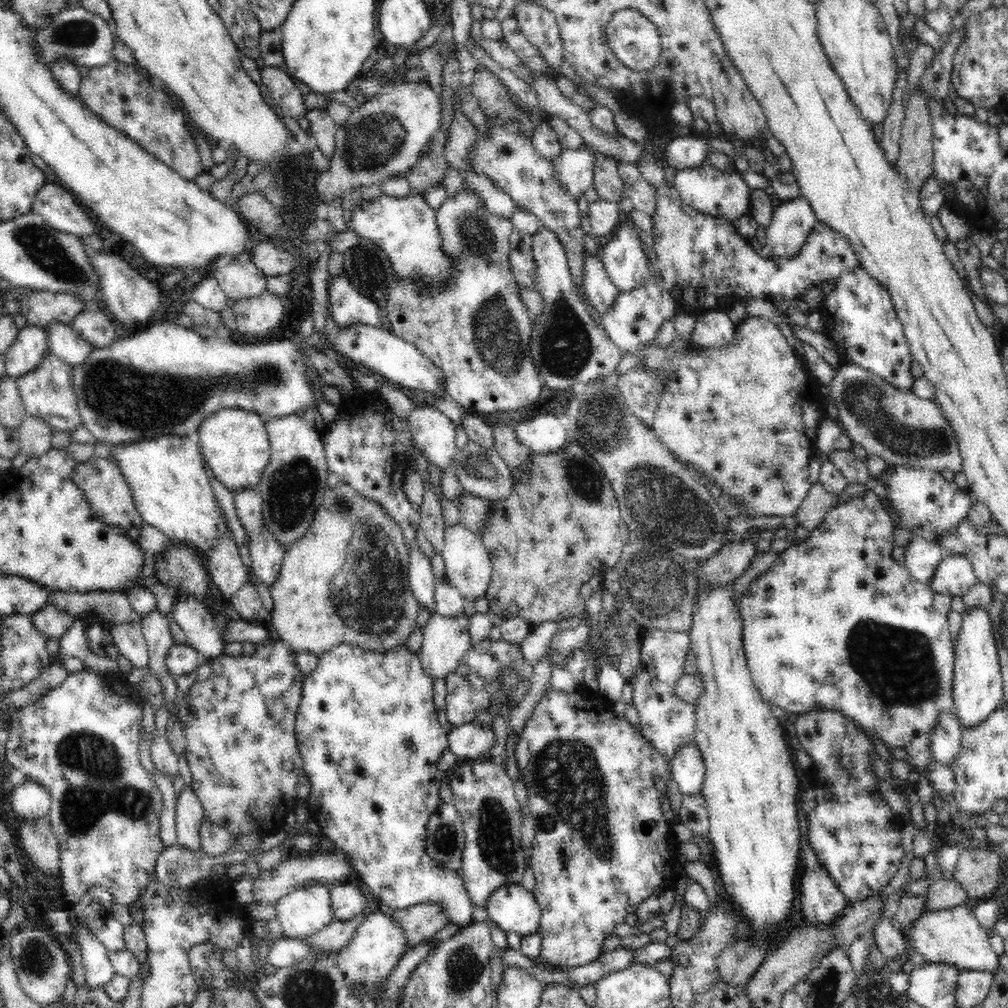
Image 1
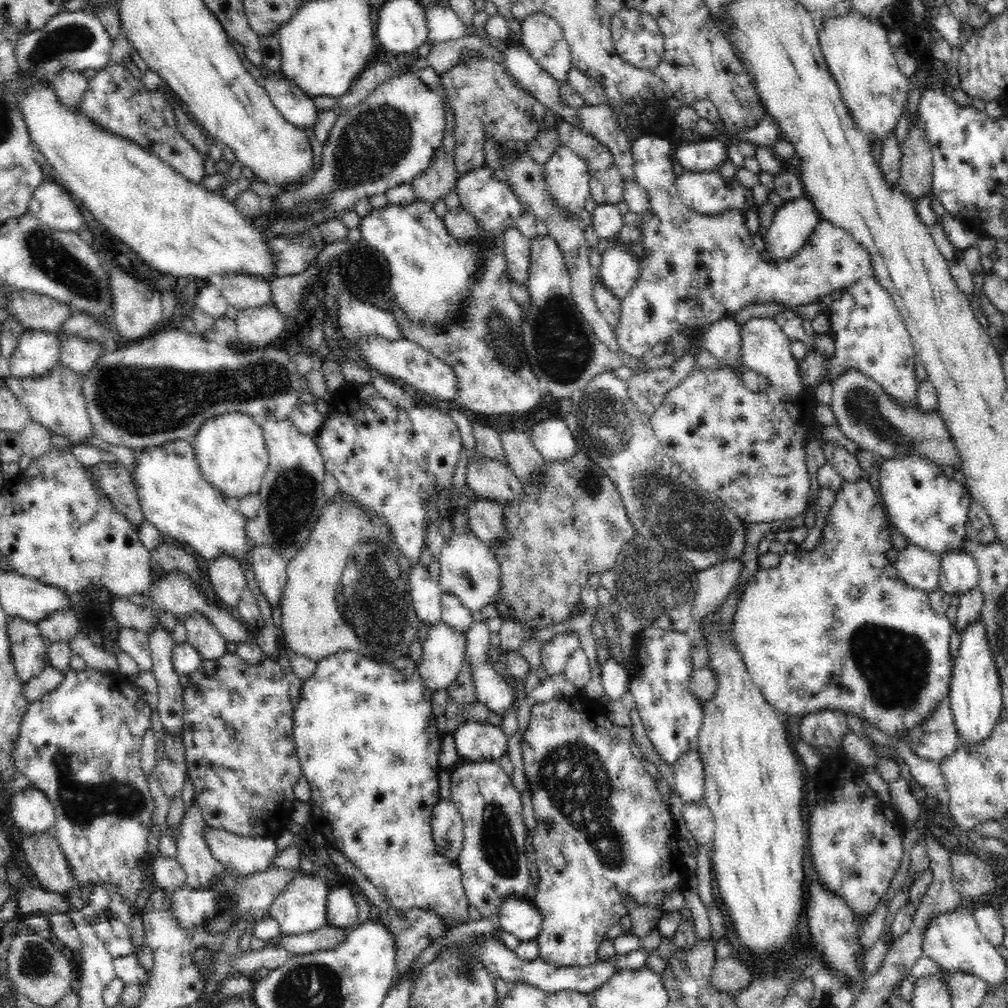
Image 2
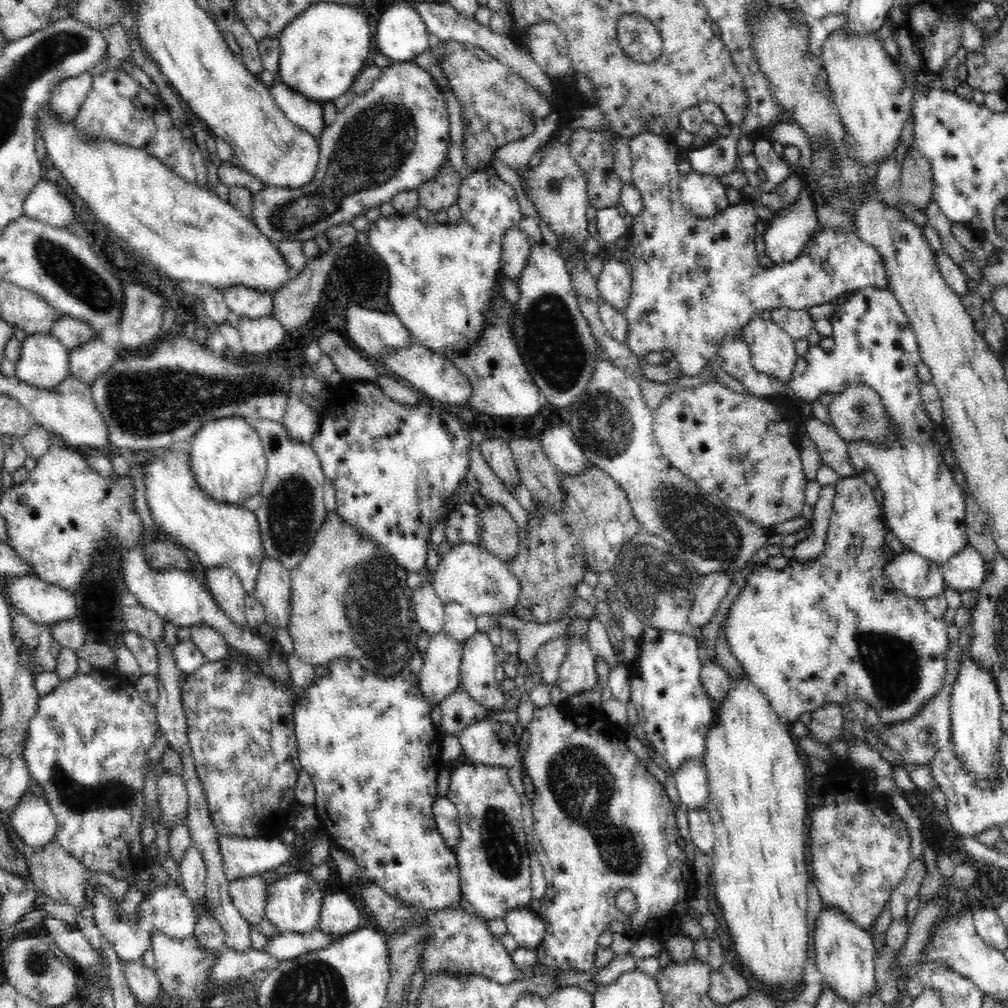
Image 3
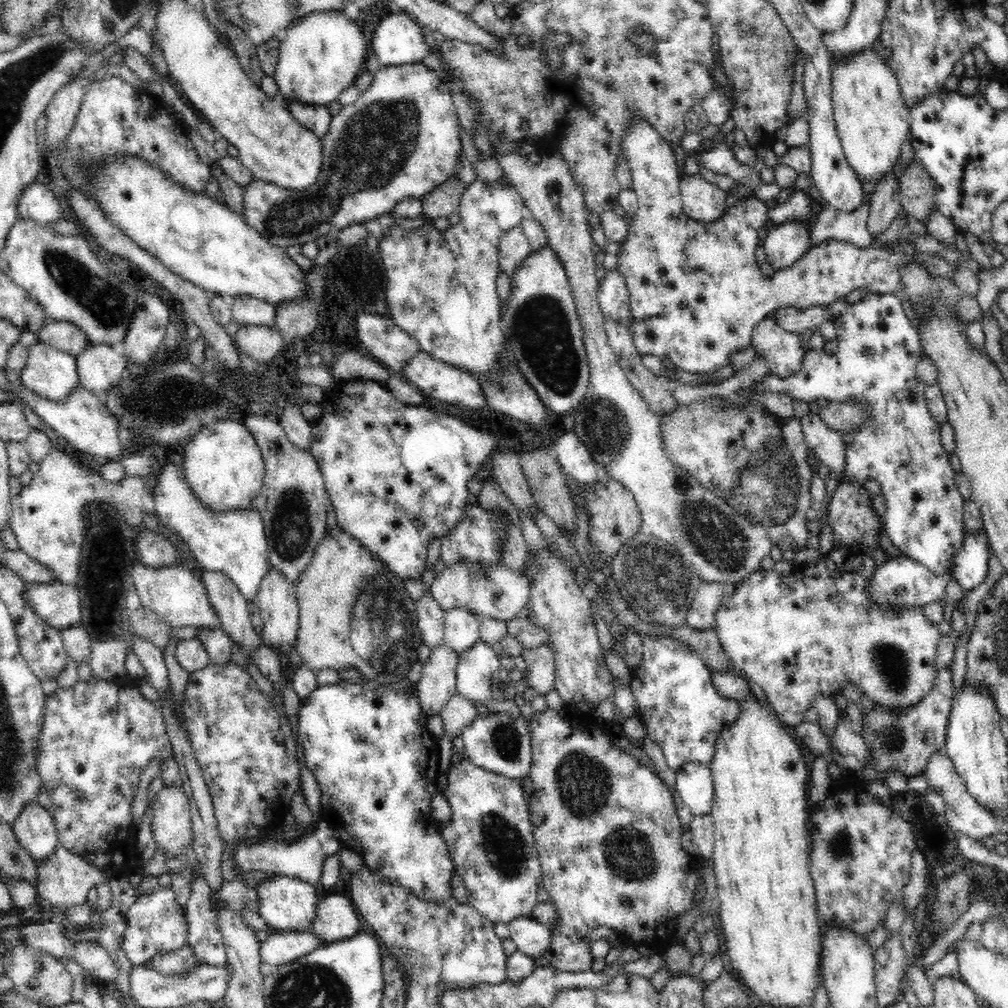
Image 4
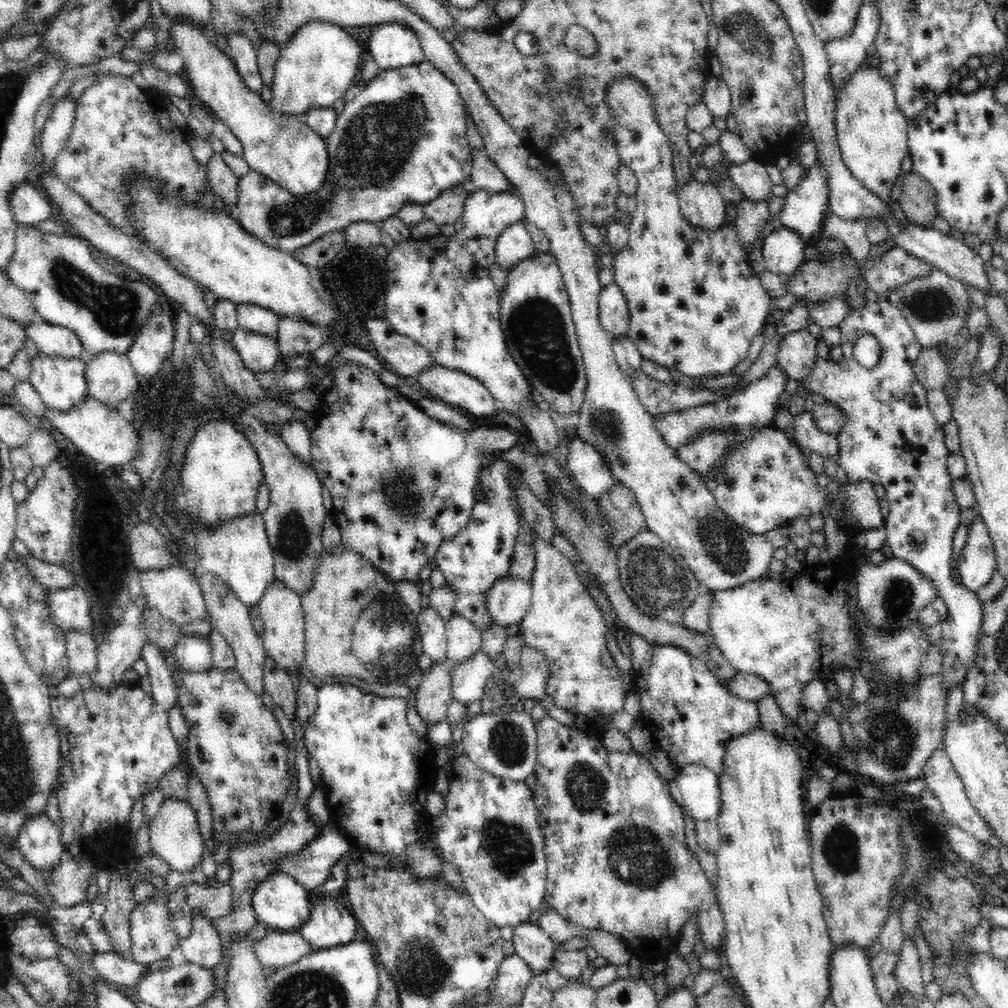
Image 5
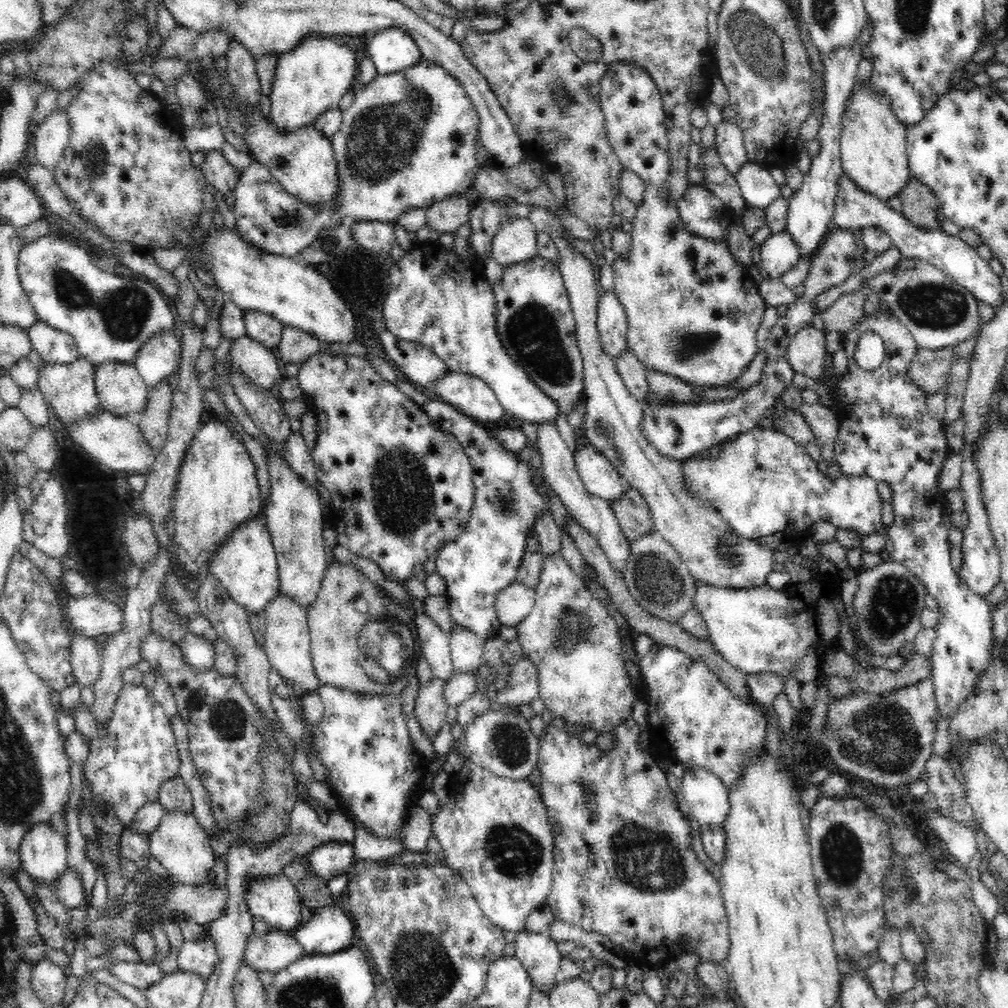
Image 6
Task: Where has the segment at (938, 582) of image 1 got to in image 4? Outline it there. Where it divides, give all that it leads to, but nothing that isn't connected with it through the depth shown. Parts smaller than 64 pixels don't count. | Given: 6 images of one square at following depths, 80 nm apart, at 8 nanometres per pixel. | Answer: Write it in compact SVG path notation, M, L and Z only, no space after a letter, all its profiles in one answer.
M984 532L966 535L960 550L951 560L953 584L963 591L980 586L986 578L989 561L989 538Z

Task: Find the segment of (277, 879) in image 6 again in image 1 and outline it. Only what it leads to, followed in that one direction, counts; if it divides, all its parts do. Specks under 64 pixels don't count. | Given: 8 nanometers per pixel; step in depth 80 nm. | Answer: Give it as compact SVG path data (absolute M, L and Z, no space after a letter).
M315 880L293 887L274 905L276 920L282 925L283 936L288 938L312 936L335 920L331 887Z

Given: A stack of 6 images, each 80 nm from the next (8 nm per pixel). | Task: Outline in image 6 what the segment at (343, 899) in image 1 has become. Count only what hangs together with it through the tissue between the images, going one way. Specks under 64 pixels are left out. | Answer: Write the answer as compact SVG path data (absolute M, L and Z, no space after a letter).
M341 901L308 913L292 935L304 954L331 956L354 944L355 932L352 918L348 917L344 901Z

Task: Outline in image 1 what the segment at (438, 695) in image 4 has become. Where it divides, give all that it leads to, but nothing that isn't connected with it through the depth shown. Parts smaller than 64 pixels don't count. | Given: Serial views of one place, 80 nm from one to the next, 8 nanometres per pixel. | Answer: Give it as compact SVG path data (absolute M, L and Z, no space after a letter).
M436 612L427 621L427 626L423 630L424 641L422 648L419 650L420 661L424 668L425 674L429 675L432 682L437 679L447 680L450 674L456 672L459 663L463 661L464 656L471 648L471 635L470 635L470 617L468 614L462 613L459 617L445 617L444 615Z

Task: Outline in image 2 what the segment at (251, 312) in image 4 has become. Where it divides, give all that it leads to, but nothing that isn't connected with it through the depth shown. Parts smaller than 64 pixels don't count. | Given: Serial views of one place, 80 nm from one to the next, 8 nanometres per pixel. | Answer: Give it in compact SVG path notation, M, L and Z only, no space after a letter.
M224 276L216 286L236 309L252 309L272 304L271 286L253 276Z

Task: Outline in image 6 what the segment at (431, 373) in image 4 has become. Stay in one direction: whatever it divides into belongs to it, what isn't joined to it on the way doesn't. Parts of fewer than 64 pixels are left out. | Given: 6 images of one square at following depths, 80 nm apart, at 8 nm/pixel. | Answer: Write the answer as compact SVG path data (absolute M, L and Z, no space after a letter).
M448 371L434 387L444 402L476 420L496 422L507 413L495 391L477 376Z

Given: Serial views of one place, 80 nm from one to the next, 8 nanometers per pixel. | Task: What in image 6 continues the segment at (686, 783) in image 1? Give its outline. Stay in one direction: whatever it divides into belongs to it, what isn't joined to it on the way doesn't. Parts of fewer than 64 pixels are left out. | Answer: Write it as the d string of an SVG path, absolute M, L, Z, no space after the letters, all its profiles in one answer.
M687 768L682 794L700 824L720 827L730 816L730 795L722 780L710 770Z

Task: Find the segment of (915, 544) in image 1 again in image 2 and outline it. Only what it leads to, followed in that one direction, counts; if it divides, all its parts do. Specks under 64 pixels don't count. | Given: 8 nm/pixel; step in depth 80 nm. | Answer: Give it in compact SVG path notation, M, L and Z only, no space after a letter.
M906 545L899 552L894 567L904 585L930 594L939 588L941 561L942 557L936 553L924 552L918 545Z

